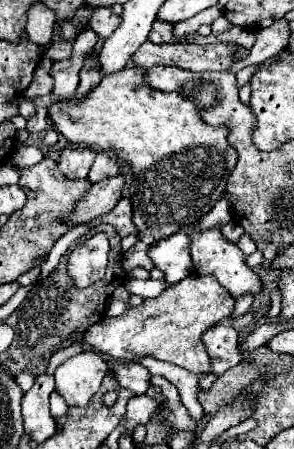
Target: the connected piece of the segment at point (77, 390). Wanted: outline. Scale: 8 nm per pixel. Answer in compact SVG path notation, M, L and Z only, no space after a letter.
M85 350L55 370L55 392L65 398L67 406L87 408L107 372L107 362L97 352Z

